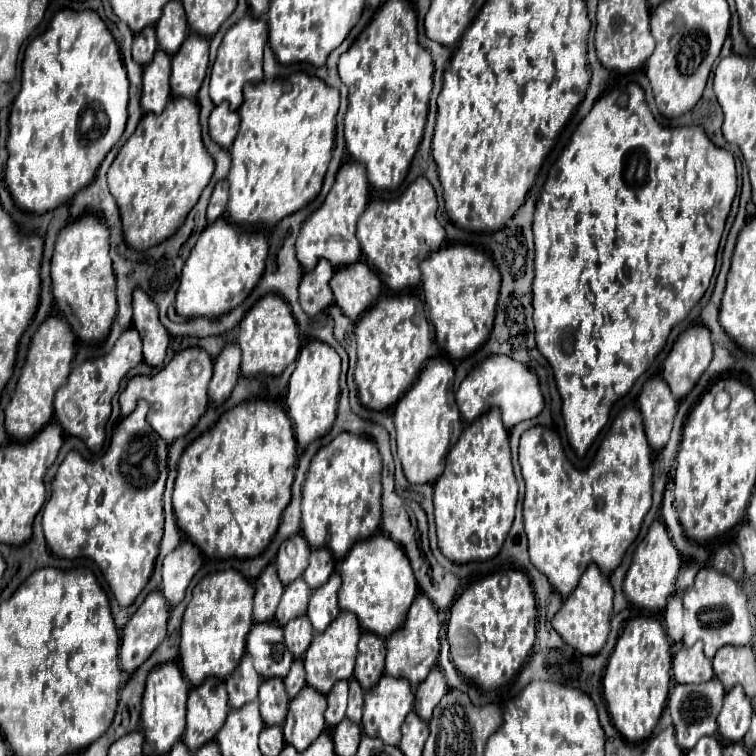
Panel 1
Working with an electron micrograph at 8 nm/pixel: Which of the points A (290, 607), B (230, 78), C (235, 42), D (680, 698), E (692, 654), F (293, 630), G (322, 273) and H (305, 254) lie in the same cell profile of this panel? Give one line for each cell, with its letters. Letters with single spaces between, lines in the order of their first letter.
A
B C
D
E
F
G
H

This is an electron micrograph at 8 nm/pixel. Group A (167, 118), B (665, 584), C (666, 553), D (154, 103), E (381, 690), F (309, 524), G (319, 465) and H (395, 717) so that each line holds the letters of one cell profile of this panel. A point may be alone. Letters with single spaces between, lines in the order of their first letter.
A
B C
D
E H
F G

